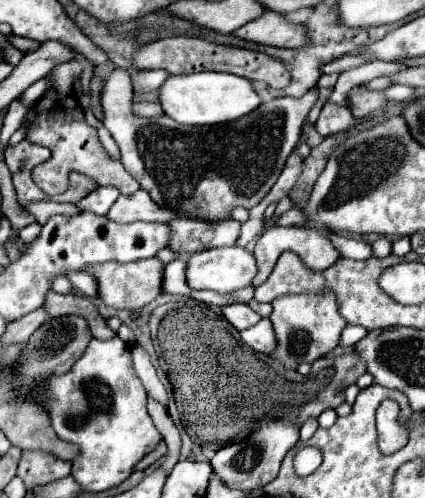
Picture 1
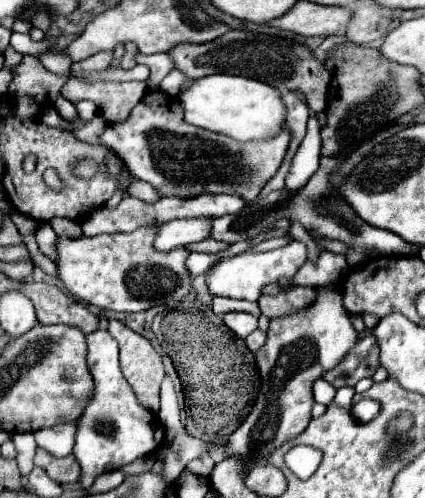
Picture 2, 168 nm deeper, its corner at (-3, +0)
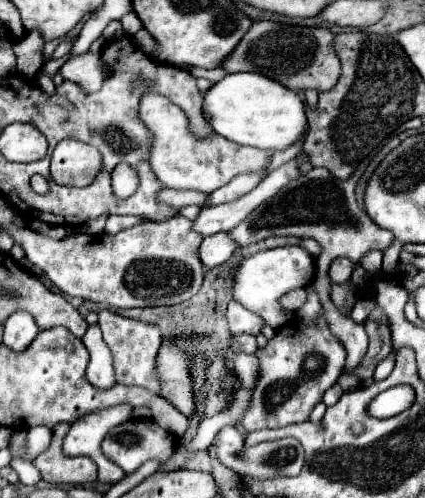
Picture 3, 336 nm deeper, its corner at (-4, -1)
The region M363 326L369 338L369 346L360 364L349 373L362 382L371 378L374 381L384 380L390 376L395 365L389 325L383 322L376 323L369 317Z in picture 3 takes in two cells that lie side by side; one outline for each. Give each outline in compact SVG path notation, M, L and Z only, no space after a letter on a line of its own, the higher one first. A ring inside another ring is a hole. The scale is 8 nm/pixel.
M369 317L363 326L369 338L369 346L360 364L356 365L355 368L349 372L351 375L354 375L354 377L358 377L362 382L373 378L378 363L385 360L392 352L389 325L383 322L376 323L376 321Z
M391 352L391 354L389 354L385 360L382 360L382 362L378 363L378 366L376 366L373 374L374 381L381 381L385 378L388 378L388 376L390 376L390 373L392 373L394 365L395 353Z

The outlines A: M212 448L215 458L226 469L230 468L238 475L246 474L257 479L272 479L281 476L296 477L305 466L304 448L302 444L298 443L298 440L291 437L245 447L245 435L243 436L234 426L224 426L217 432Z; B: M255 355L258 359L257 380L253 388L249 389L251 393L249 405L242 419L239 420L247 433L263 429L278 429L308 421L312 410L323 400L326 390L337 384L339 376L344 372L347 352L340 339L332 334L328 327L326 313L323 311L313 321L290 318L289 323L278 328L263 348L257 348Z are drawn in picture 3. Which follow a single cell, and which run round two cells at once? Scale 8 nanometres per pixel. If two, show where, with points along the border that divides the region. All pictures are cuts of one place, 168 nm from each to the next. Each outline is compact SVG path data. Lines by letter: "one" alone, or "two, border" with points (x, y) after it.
A: one
B: one

